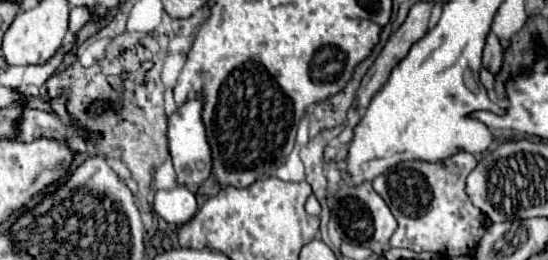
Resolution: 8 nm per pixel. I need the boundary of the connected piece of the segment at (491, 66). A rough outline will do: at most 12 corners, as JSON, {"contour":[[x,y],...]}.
{"contour":[[490,32],[482,66],[492,74],[502,70],[504,50]]}

